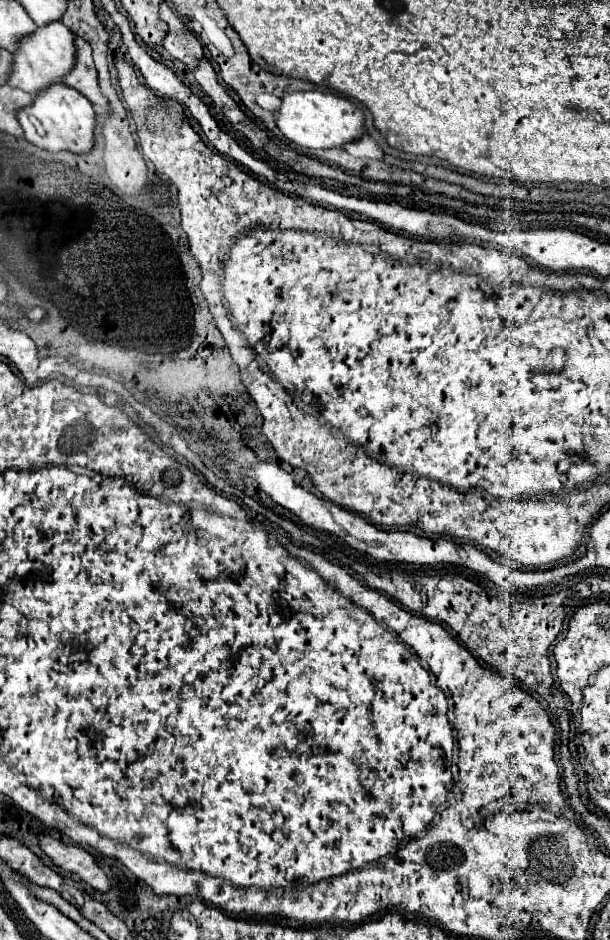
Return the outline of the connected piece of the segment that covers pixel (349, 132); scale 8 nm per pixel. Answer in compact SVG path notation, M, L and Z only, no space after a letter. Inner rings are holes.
M293 92L281 98L277 128L289 142L301 148L343 148L349 142L357 142L365 134L365 114L357 104L333 92Z

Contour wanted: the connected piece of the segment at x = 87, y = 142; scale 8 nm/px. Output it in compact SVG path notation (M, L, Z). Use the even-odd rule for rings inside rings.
M55 84L49 90L35 96L35 102L31 106L23 108L17 114L17 118L19 118L19 124L25 130L25 138L29 142L33 142L35 146L43 148L43 150L49 150L49 152L67 150L67 152L73 152L73 154L89 154L95 146L95 136L93 136L93 132L95 132L95 112L93 112L93 104L83 94L79 94L77 90L73 90L65 84ZM29 116L35 116L43 124L45 138L41 138L37 134L37 130L31 124Z

